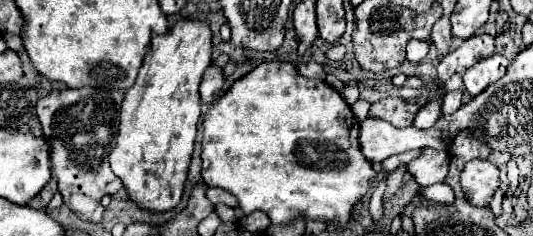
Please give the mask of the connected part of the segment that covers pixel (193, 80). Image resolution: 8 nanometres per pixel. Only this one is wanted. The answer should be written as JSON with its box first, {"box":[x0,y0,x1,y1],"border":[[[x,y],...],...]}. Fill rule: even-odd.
{"box":[109,20,211,212],"border":[[[179,20],[167,34],[151,38],[151,52],[121,104],[117,146],[109,162],[129,196],[153,212],[171,210],[181,200],[201,116],[199,84],[211,64],[211,52],[209,24]]]}

